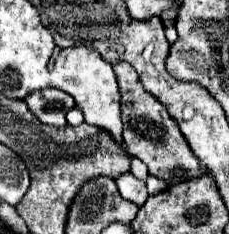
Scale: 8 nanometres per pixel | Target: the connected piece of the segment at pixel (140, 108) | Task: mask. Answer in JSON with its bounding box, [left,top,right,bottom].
[113,62,203,182]

